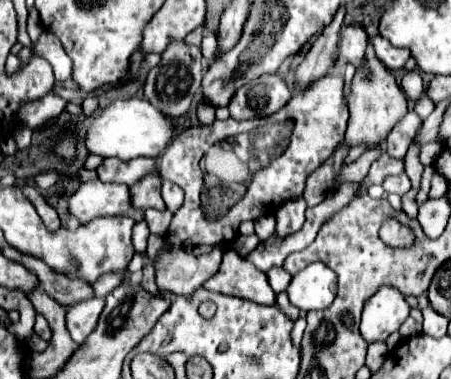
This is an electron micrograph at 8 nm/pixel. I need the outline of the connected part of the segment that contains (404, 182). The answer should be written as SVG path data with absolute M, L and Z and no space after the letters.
M401 173L401 175L391 175L391 177L387 177L387 179L383 181L383 189L385 189L387 193L405 195L405 193L407 193L411 188L411 181L407 179L405 173Z

